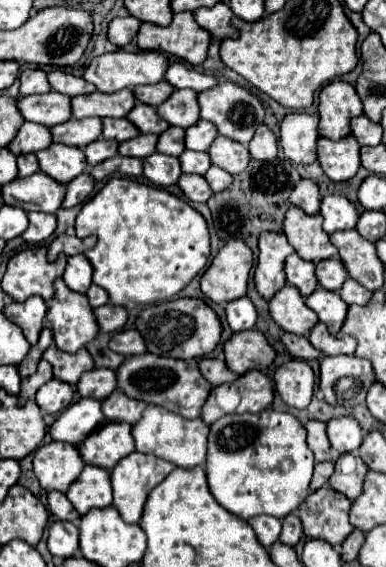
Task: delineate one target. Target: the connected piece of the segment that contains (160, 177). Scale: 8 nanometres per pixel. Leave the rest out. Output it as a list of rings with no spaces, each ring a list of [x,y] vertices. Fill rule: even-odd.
[[[153,153],[151,157],[143,159],[143,175],[157,187],[175,185],[181,175],[179,159],[163,153]]]

